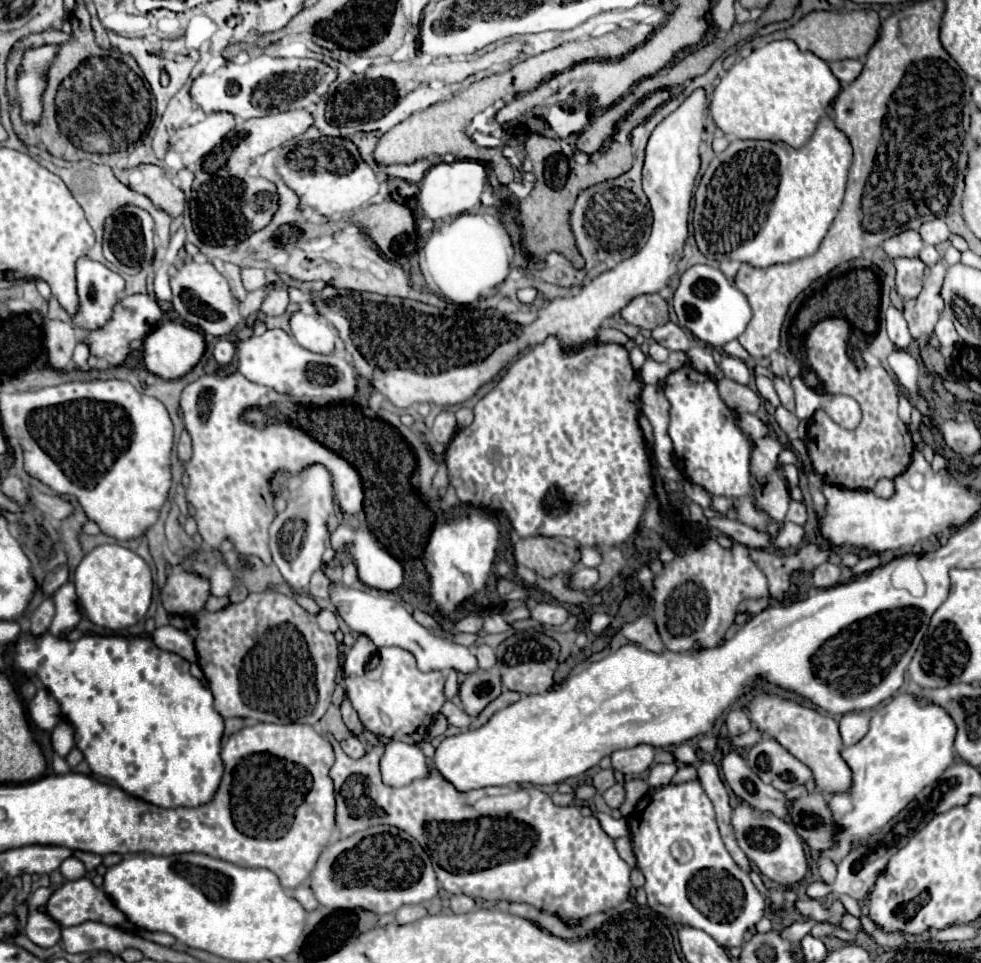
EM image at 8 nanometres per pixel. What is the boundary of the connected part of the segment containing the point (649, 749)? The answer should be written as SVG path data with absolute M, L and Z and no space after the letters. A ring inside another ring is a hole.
M640 744L628 750L618 750L612 754L612 768L622 774L642 774L652 766L654 760L654 746Z

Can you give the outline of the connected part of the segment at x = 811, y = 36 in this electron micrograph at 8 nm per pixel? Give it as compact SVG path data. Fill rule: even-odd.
M852 10L852 12L842 12L842 14L840 12L810 12L794 26L770 34L766 40L788 38L796 42L798 48L804 48L826 62L834 62L834 60L844 60L844 58L864 58L866 52L876 42L878 30L880 30L880 20L874 10Z

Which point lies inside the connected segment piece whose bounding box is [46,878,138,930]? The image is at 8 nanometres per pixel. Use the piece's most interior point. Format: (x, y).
(75, 902)

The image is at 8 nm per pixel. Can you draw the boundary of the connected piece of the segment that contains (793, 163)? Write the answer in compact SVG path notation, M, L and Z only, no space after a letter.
M822 116L814 136L802 148L792 148L782 142L734 140L718 154L704 172L696 190L696 206L692 212L694 238L698 250L710 260L738 260L756 268L786 264L816 252L824 240L846 192L848 170L854 152L848 136L836 128L832 116Z

